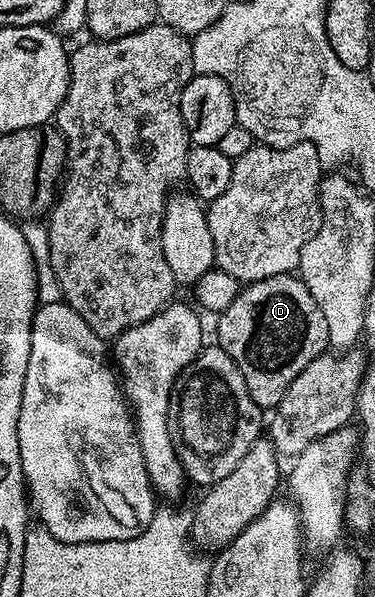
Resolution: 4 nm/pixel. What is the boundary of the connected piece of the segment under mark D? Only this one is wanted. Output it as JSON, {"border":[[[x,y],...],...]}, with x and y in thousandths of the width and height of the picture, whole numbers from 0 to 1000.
{"border":[[[784,457],[717,462],[707,469],[656,474],[640,484],[632,503],[611,509],[581,528],[584,566],[579,578],[632,610],[643,630],[653,630],[653,650],[664,650],[664,663],[696,683],[728,683],[760,663],[771,643],[803,630],[811,616],[848,593],[869,593],[877,586],[877,546],[867,539],[864,524],[845,513],[824,482]]]}

